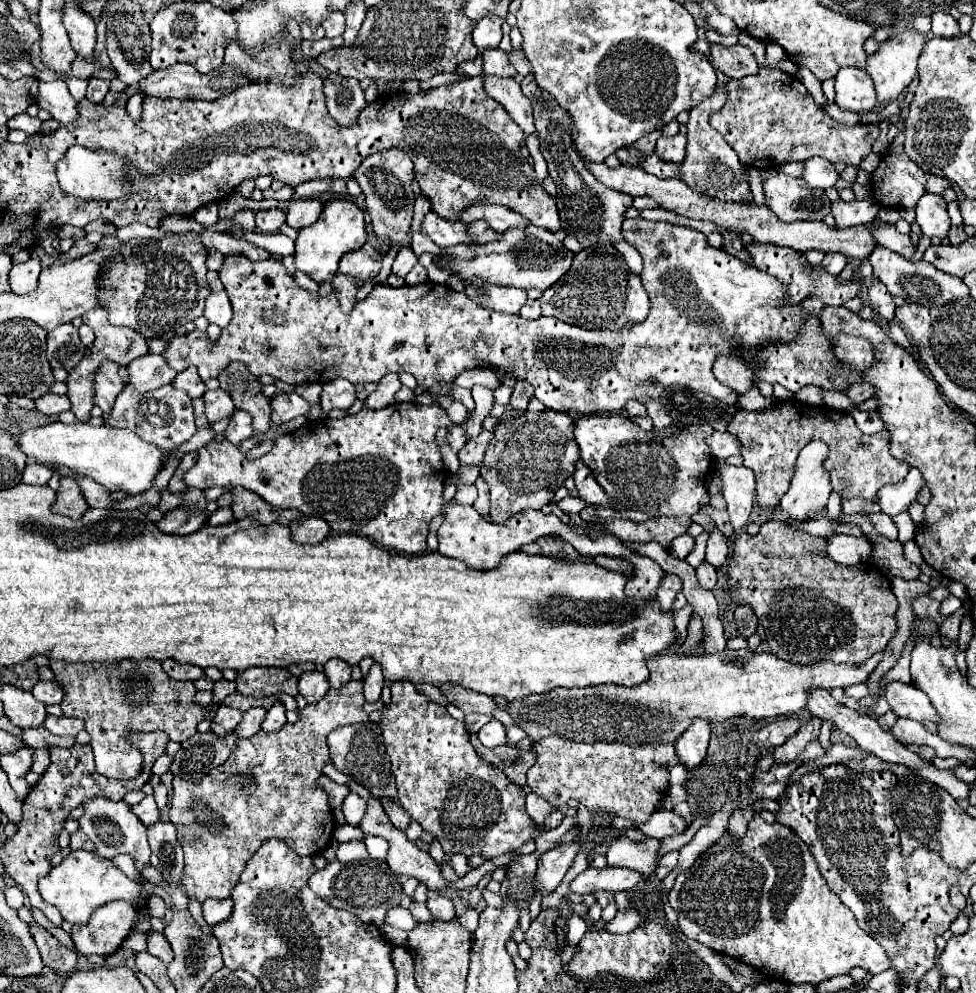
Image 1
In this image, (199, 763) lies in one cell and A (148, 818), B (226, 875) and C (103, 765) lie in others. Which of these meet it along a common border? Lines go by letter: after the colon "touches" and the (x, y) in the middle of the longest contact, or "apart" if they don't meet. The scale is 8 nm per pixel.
A: apart
B: touches (211, 769)
C: touches (189, 737)

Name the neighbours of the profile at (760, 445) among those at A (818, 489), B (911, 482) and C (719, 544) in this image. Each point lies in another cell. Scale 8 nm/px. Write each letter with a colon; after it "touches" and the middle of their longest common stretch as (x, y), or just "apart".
A: touches (822, 465)
B: touches (892, 483)
C: apart

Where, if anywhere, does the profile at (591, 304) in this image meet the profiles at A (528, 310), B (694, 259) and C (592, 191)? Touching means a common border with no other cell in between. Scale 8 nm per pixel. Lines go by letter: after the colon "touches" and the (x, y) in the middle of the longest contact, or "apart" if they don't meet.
A: touches (540, 307)
B: touches (608, 328)
C: touches (599, 244)

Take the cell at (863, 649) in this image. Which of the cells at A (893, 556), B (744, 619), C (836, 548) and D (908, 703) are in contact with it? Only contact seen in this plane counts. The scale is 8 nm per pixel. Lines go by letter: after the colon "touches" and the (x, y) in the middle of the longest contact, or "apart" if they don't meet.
A: touches (876, 564)
B: touches (754, 612)
C: touches (839, 562)
D: apart

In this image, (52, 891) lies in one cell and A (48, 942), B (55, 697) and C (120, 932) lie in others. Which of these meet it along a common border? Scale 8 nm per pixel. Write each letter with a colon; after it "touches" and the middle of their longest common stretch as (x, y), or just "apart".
A: apart
B: apart
C: touches (102, 906)

